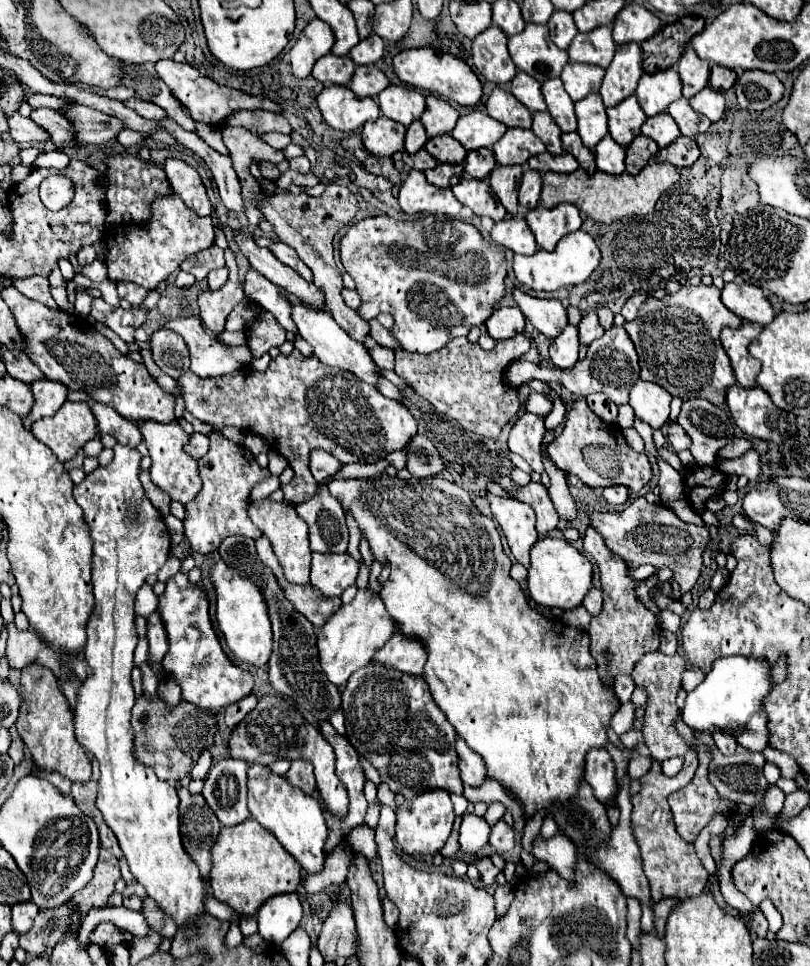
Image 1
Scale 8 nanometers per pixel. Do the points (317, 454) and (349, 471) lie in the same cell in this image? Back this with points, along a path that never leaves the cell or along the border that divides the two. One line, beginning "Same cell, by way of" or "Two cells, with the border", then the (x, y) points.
Two cells, with the border (330, 478), (332, 475), (337, 474), (337, 472), (343, 467), (343, 464)

